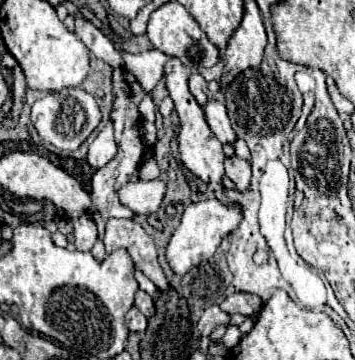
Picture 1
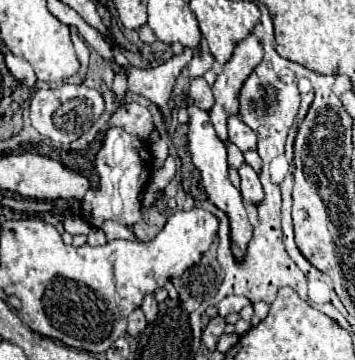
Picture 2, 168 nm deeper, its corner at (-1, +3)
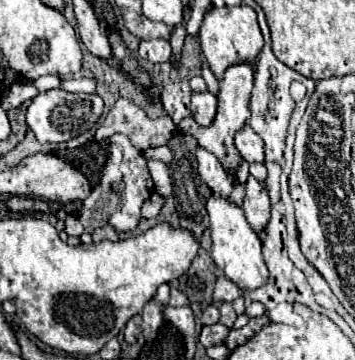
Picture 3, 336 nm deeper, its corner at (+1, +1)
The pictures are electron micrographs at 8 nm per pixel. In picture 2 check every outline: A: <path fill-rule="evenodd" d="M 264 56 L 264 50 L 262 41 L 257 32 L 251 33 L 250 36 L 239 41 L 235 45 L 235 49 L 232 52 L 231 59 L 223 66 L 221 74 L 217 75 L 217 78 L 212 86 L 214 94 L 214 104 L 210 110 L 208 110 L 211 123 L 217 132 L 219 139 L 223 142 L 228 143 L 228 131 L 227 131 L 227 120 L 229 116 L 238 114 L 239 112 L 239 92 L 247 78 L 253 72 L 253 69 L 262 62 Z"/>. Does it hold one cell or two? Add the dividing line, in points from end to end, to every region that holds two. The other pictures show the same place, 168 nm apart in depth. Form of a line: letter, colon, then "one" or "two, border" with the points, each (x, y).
A: one

